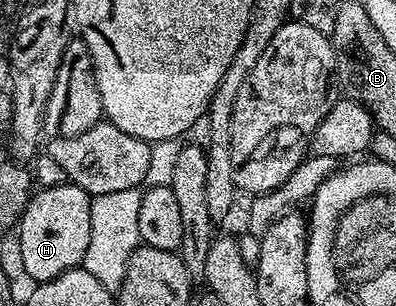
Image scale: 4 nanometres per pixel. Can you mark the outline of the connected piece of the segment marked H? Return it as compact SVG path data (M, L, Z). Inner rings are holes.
M68 182L34 191L21 216L21 264L33 282L53 280L67 270L84 265L87 242L91 242L91 197L77 184Z

